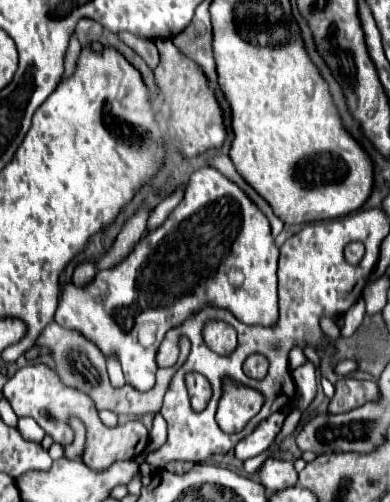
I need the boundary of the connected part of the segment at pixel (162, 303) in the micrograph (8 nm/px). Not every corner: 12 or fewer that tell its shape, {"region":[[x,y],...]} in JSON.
{"region":[[210,167],[54,321],[150,391],[204,305],[276,325],[278,247]]}

